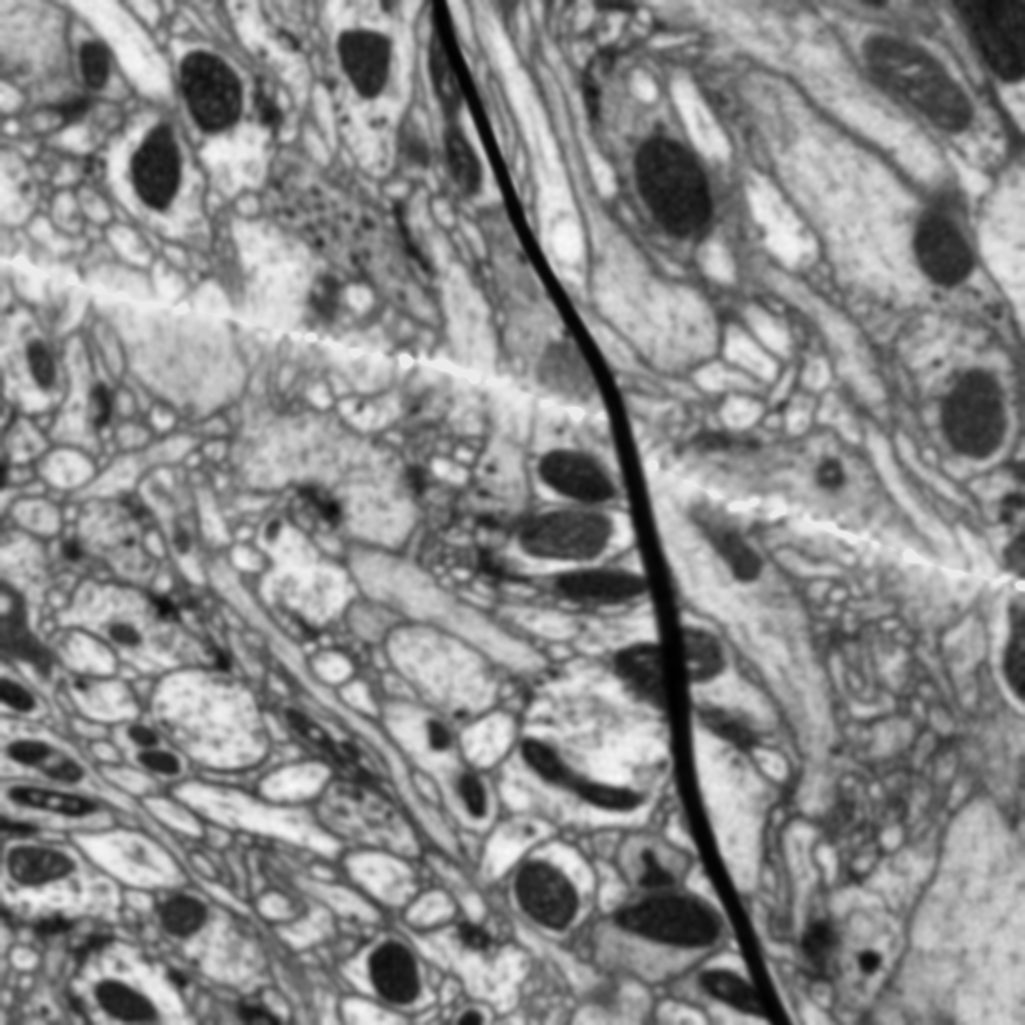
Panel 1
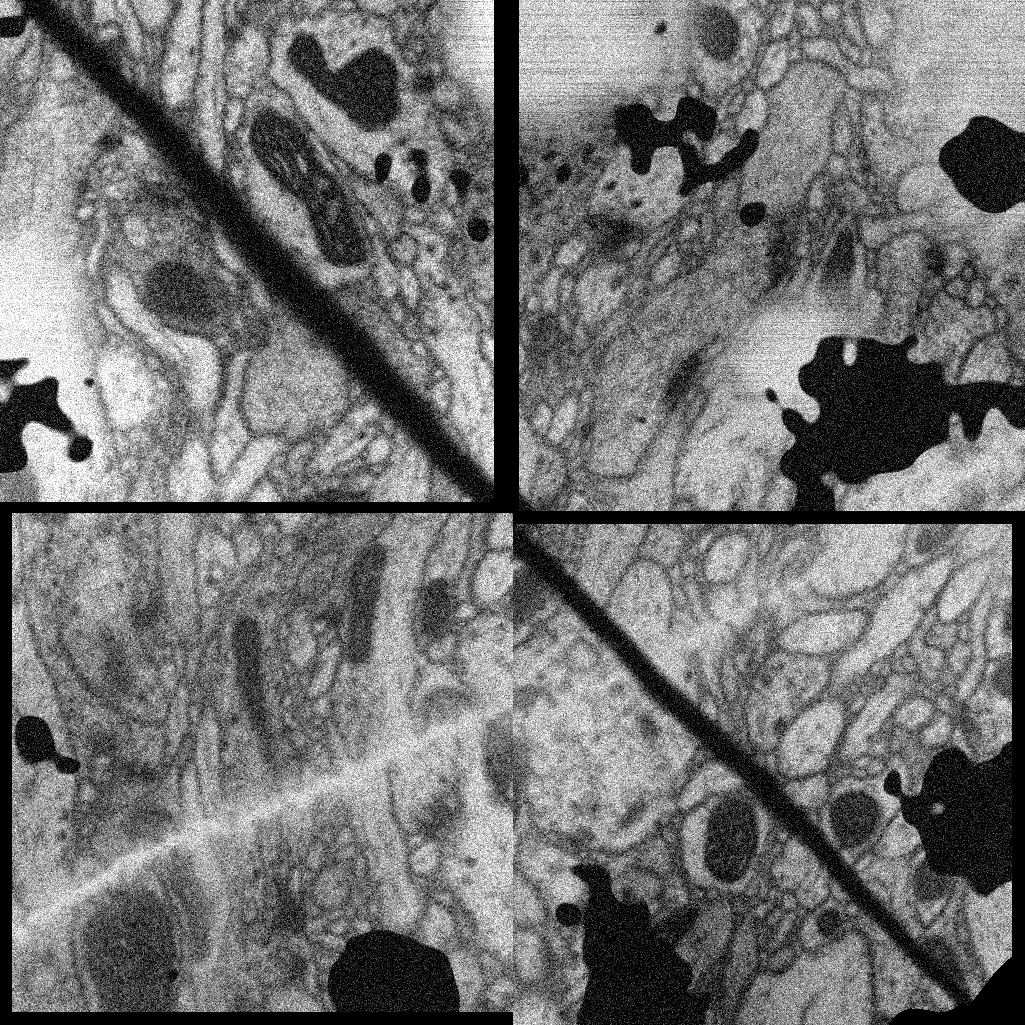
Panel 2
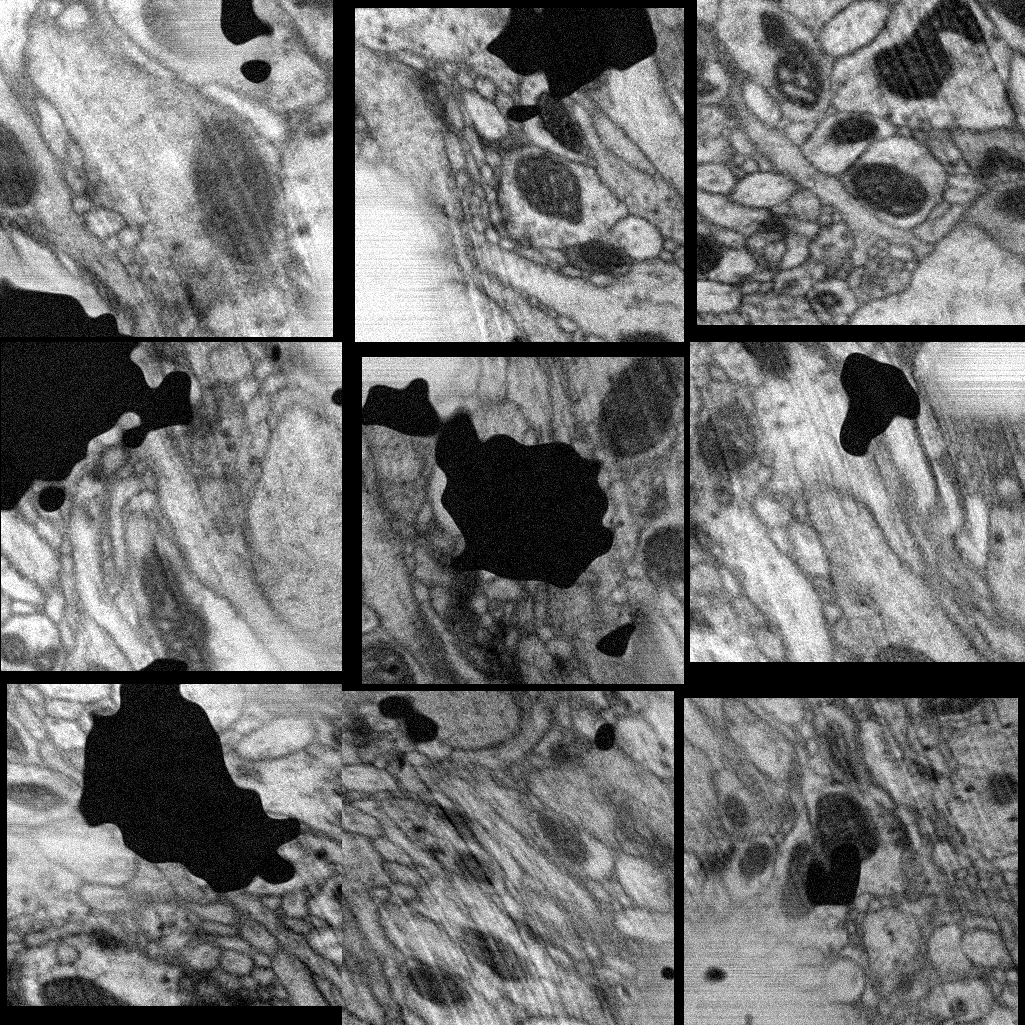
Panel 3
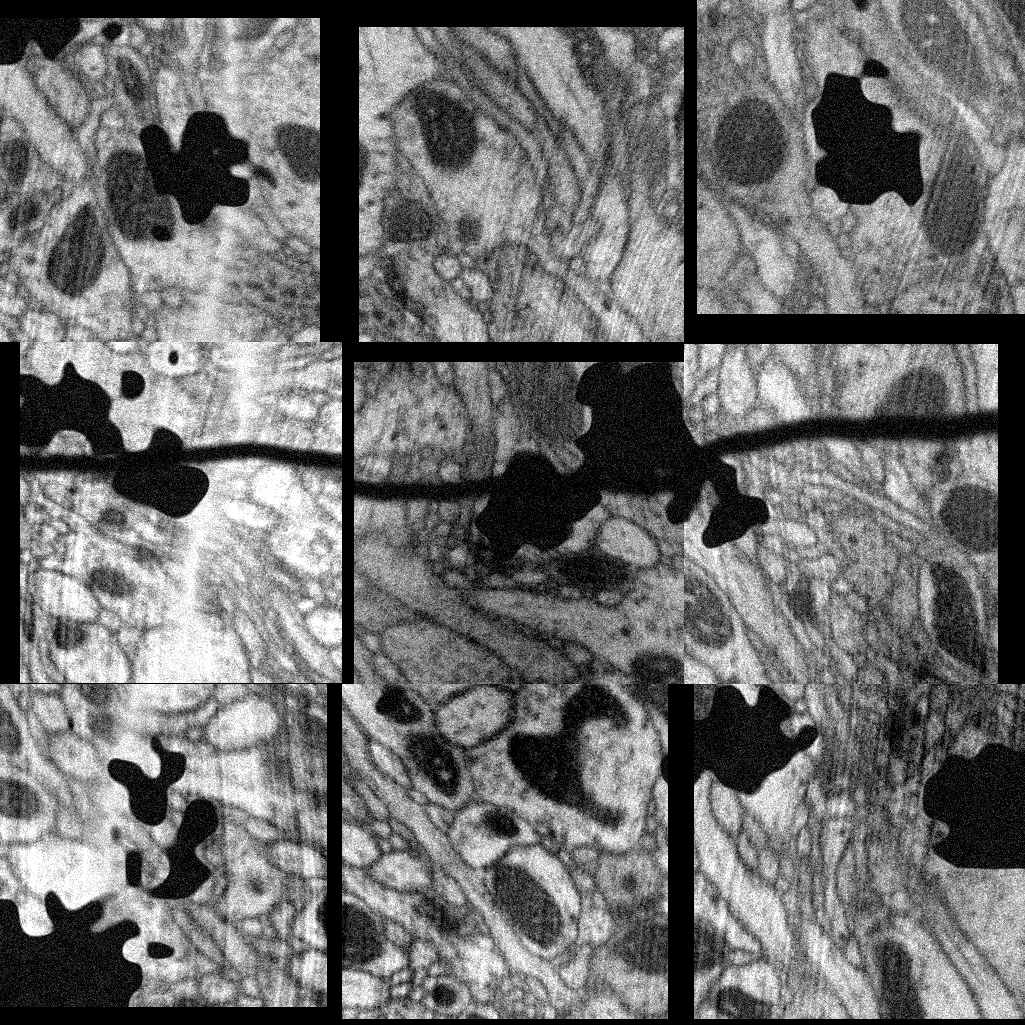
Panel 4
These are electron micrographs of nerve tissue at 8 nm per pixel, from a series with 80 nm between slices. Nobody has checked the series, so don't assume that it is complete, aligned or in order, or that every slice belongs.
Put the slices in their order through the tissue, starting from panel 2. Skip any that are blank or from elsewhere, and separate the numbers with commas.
2, 1, 4, 3

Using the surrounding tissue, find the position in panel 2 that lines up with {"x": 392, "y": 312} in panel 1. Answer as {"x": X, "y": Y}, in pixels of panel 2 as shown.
{"x": 541, "y": 279}

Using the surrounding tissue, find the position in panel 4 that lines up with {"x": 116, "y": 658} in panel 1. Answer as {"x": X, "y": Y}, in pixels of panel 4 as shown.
{"x": 98, "y": 606}

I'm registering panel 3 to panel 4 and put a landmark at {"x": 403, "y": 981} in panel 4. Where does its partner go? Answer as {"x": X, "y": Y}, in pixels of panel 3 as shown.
{"x": 746, "y": 283}

